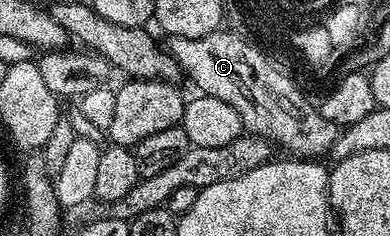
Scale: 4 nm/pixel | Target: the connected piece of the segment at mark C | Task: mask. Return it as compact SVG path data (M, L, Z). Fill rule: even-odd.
M216 30L196 40L170 37L169 53L179 63L182 75L188 76L202 95L229 102L241 114L243 127L250 135L263 136L278 147L280 144L287 151L284 153L295 158L326 157L337 142L340 125L326 120L318 107L307 101L306 94L299 92L290 74L282 72L267 52L259 56L255 49L245 45L243 34L223 31Z

